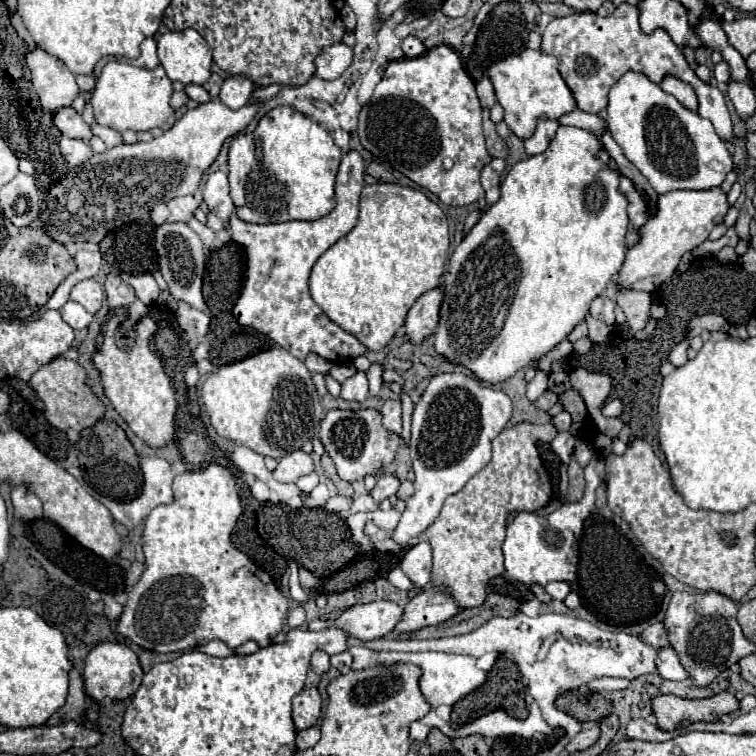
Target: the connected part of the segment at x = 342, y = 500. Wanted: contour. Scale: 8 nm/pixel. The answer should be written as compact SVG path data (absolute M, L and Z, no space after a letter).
M335 496L335 498L329 498L327 502L327 510L329 512L337 512L337 514L345 514L353 504L353 498L345 498L345 496Z

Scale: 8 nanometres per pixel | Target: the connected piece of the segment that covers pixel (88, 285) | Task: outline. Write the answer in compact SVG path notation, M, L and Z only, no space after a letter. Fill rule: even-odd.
M93 278L83 280L71 290L71 300L85 306L87 312L97 314L101 310L101 304L103 304L103 288Z

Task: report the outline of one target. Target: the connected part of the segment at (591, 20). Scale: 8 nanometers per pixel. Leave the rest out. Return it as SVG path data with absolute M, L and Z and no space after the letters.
M629 2L617 6L613 14L607 18L589 12L571 14L565 18L553 18L543 32L541 52L547 52L559 60L559 72L567 82L567 86L573 90L577 108L583 112L597 114L603 108L607 108L607 94L611 86L629 70L647 74L647 78L655 84L659 84L665 76L671 74L695 88L699 98L699 116L711 120L715 132L723 140L733 140L731 118L723 94L715 86L697 78L697 74L689 68L683 56L683 46L675 44L663 28L657 28L651 34L641 32L639 8Z

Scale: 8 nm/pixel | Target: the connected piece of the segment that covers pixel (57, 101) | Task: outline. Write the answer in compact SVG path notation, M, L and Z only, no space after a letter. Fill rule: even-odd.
M37 48L33 52L27 52L25 62L31 68L31 82L41 100L41 106L49 114L55 114L59 108L71 106L71 102L79 96L81 90L75 82L75 76L55 56Z

